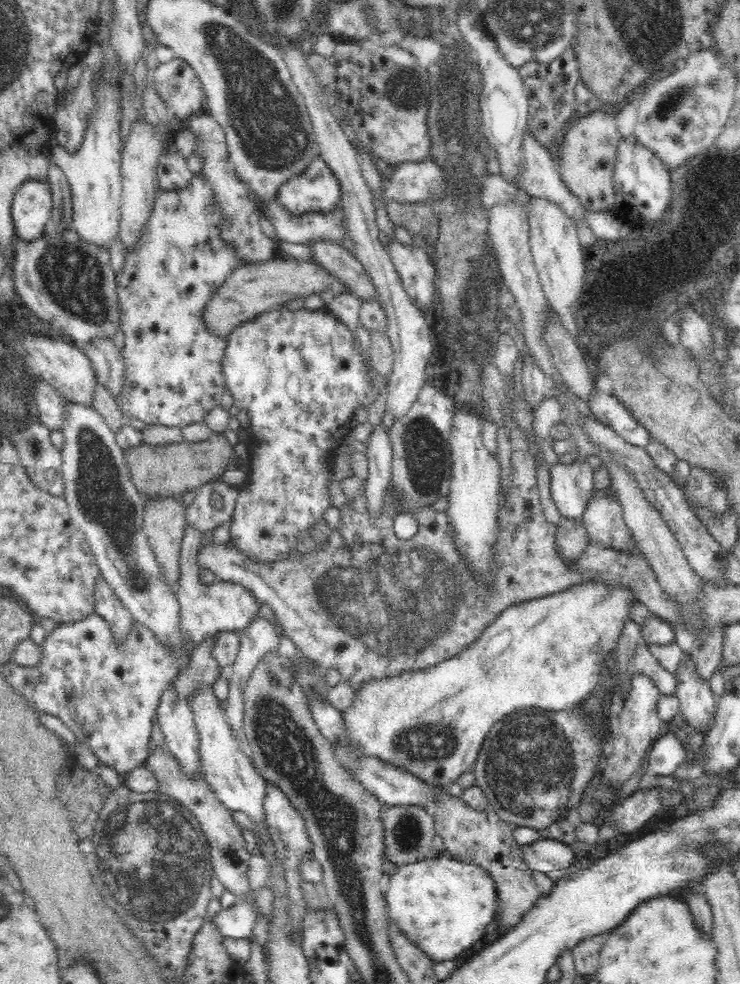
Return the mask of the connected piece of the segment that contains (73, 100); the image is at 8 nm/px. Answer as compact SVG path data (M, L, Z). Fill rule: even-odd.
M78 60L74 66L70 66L68 74L70 91L67 87L58 92L56 106L52 110L52 126L56 131L63 130L68 139L66 150L74 152L82 143L82 134L86 128L86 114L94 106L94 95L92 95L92 76L90 72L84 72L85 61ZM84 72L84 86L76 82Z

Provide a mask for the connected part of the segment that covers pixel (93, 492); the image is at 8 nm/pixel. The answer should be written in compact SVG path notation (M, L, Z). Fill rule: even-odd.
M60 397L62 420L58 430L62 433L60 448L60 474L63 480L62 495L70 513L71 522L82 531L90 545L94 560L106 582L113 588L121 604L128 610L131 617L140 625L148 627L158 644L174 653L174 665L178 669L178 676L187 675L192 664L193 640L186 638L186 633L180 628L180 604L175 586L169 584L163 577L159 562L146 543L142 534L142 493L134 484L126 454L116 444L115 431L105 421L105 418L91 405L74 402L69 398Z

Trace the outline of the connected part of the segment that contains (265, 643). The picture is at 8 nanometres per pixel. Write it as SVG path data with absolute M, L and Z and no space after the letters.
M260 614L254 616L254 618L252 618L252 620L250 620L247 624L246 628L243 628L238 633L241 645L239 653L237 654L237 659L231 664L230 669L227 671L229 695L225 701L225 708L234 734L241 742L243 750L248 752L249 742L247 741L247 737L245 736L242 726L242 722L244 722L244 699L242 698L242 690L244 690L244 684L248 682L252 670L256 668L256 665L260 662L260 660L262 660L262 658L266 655L275 655L278 653L278 648L280 648L280 636L276 634L274 624L272 624L272 622L267 620L264 616L260 616Z

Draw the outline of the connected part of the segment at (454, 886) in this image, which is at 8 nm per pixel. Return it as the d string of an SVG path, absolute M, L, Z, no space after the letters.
M447 850L433 853L421 862L400 865L391 876L386 901L391 916L402 931L434 961L455 959L485 936L488 924L499 912L499 890L492 874L477 863L462 861Z

